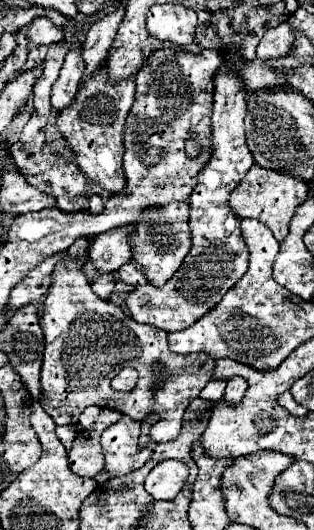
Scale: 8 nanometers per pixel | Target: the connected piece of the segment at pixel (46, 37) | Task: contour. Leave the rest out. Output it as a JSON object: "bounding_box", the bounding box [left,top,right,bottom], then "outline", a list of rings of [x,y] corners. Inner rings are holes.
{"bounding_box":[29,18,63,46],"outline":[[[35,18],[29,26],[29,40],[33,44],[51,46],[53,42],[61,42],[61,38],[63,38],[61,26],[55,26],[49,18]]]}

